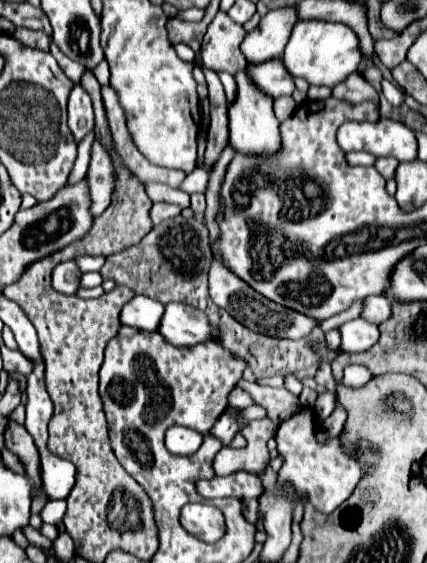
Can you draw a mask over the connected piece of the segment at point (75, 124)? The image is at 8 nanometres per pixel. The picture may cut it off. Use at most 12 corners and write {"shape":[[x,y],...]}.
{"shape":[[74,85],[68,99],[68,125],[76,141],[92,131],[90,95]]}

